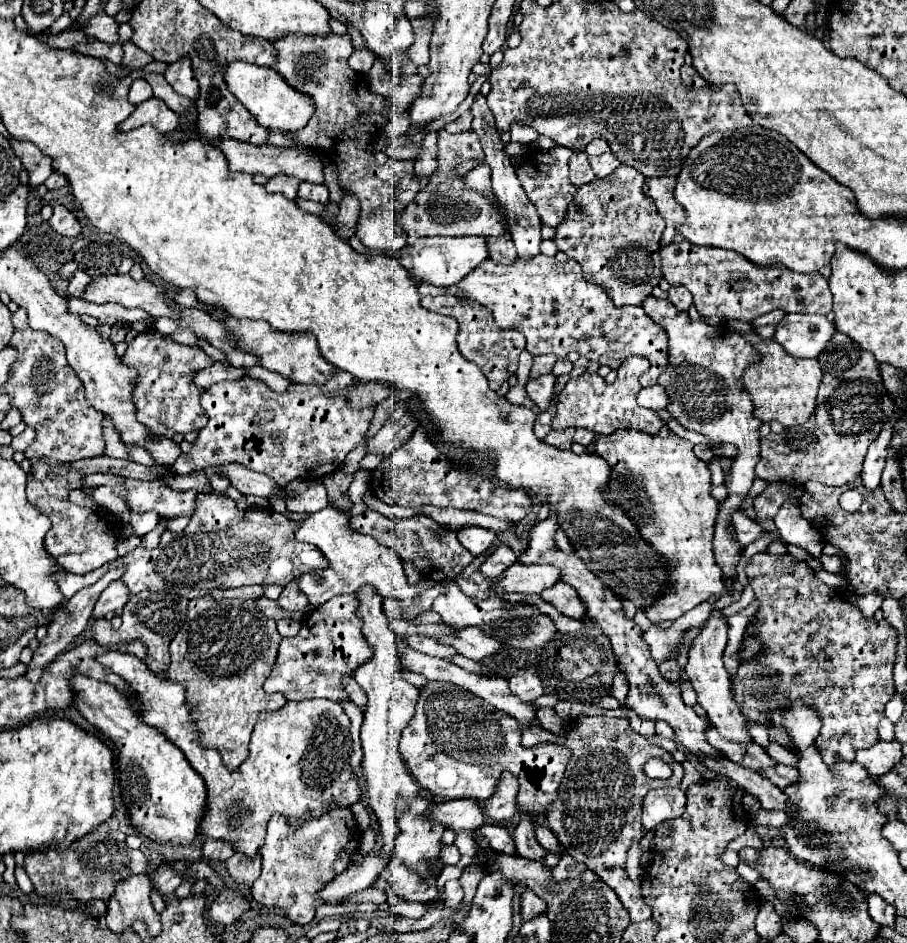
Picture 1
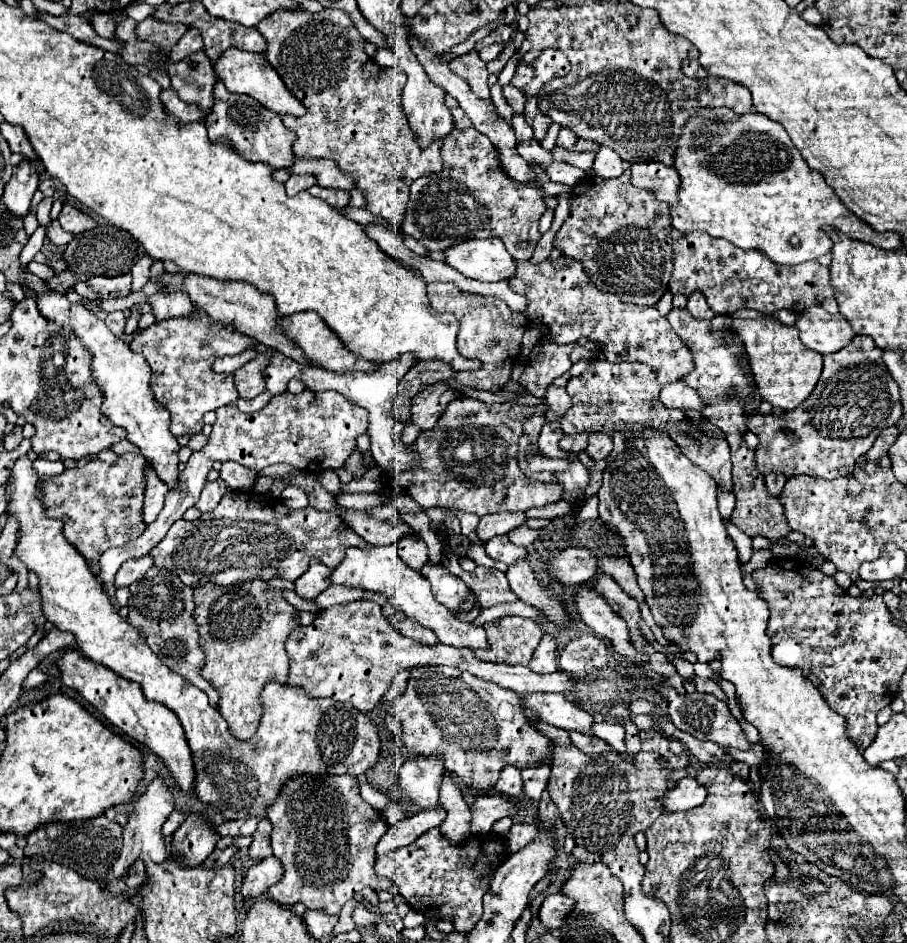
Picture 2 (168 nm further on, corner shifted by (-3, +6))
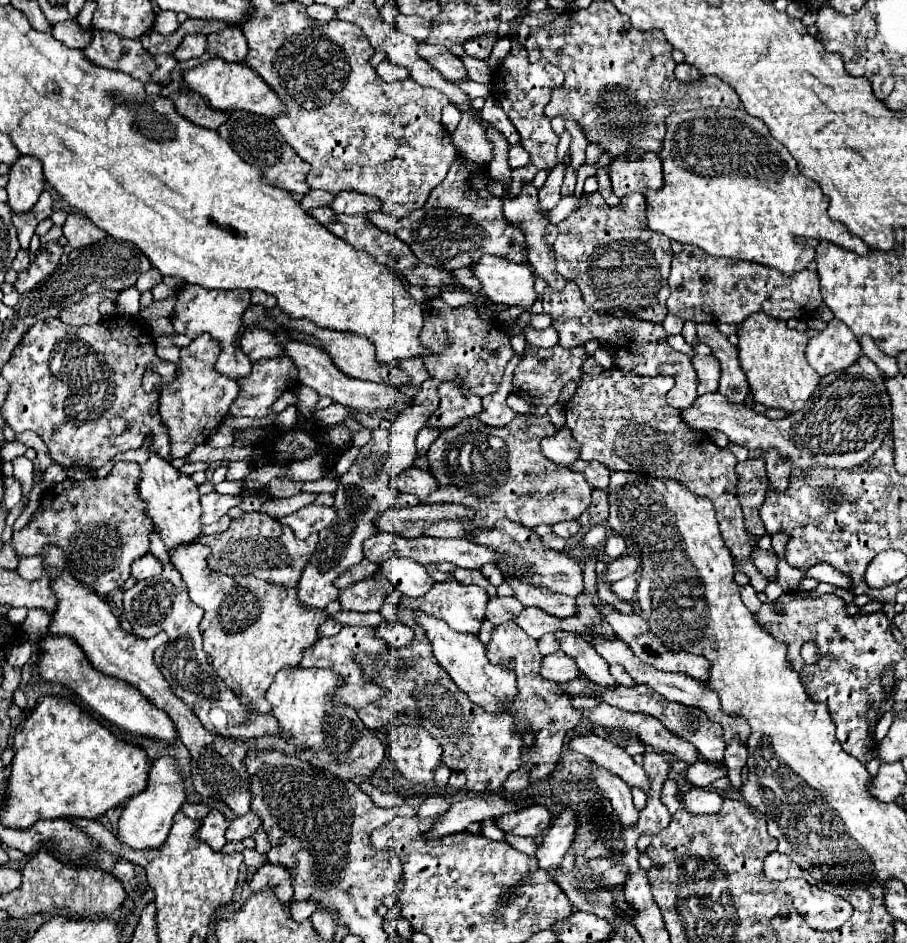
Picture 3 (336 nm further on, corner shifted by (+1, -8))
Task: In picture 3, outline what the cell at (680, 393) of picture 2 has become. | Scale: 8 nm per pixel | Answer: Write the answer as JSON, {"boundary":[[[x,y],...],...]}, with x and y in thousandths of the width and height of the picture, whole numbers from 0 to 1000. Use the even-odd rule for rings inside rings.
{"boundary":[[[949,376],[945,381],[943,387],[938,387],[932,393],[921,393],[914,396],[905,402],[905,406],[901,408],[901,413],[896,415],[894,423],[888,425],[888,432],[861,446],[850,446],[839,438],[832,438],[830,434],[821,432],[819,427],[804,427],[799,421],[795,421],[793,417],[779,417],[773,419],[764,432],[760,432],[757,436],[751,438],[753,446],[768,455],[768,457],[795,457],[799,459],[808,470],[813,472],[821,472],[824,476],[839,476],[839,478],[848,478],[850,474],[854,474],[863,485],[870,485],[874,495],[881,497],[894,497],[899,493],[910,493],[910,495],[927,495],[927,497],[938,497],[943,493],[949,493],[954,487],[958,487],[958,483],[963,483],[967,478],[967,474],[971,472],[974,463],[982,457],[982,427],[980,427],[980,419],[976,413],[976,404],[971,393],[965,389],[963,383],[958,383],[954,376]]]}

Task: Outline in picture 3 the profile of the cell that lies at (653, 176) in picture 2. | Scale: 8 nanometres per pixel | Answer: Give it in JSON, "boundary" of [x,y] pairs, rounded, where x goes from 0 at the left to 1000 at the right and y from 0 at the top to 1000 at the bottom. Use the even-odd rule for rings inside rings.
{"boundary":[[[711,162],[705,171],[698,171],[689,164],[676,166],[671,173],[671,188],[680,209],[689,209],[698,203],[724,203],[731,198],[729,169],[722,162]]]}

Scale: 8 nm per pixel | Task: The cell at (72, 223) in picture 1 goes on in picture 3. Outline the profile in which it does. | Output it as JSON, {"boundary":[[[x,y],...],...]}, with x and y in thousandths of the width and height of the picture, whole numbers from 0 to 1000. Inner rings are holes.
{"boundary":[[[76,228],[69,239],[69,249],[74,251],[78,262],[96,262],[114,253],[118,247],[109,241],[105,241],[94,228]]]}

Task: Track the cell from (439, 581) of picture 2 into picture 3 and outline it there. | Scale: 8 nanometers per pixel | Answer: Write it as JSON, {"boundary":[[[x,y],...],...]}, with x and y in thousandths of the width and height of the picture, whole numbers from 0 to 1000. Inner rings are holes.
{"boundary":[[[429,593],[420,597],[420,608],[449,633],[464,633],[477,622],[477,614],[458,593]]]}

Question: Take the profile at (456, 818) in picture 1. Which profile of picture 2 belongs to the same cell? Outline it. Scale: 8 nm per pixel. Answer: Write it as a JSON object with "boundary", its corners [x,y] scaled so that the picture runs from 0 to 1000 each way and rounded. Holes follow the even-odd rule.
{"boundary":[[[526,843],[519,856],[519,883],[541,881],[544,873],[570,862],[570,854],[550,843]]]}

